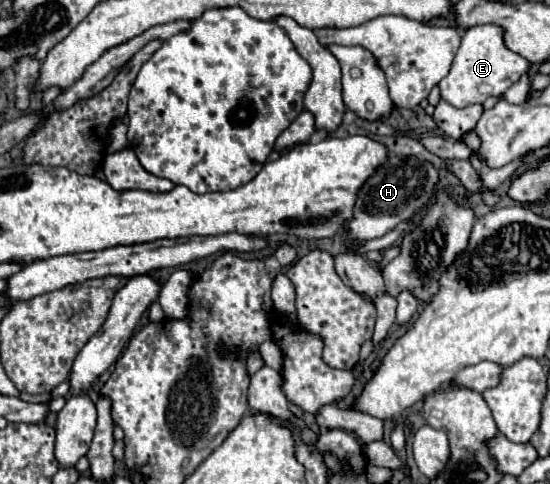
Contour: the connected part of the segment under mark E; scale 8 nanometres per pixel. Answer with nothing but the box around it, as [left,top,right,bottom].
[438,25,530,107]

